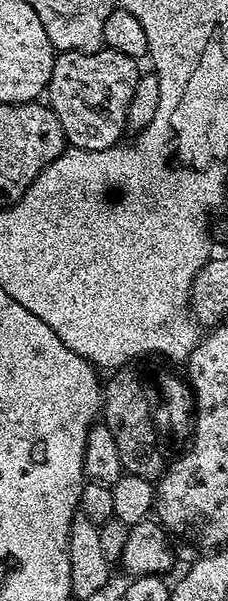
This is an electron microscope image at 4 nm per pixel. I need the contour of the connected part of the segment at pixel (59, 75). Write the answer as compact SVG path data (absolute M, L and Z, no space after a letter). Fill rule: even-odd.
M102 48L95 52L60 51L53 59L47 105L59 116L69 146L84 150L110 150L127 134L127 108L135 96L138 59Z

